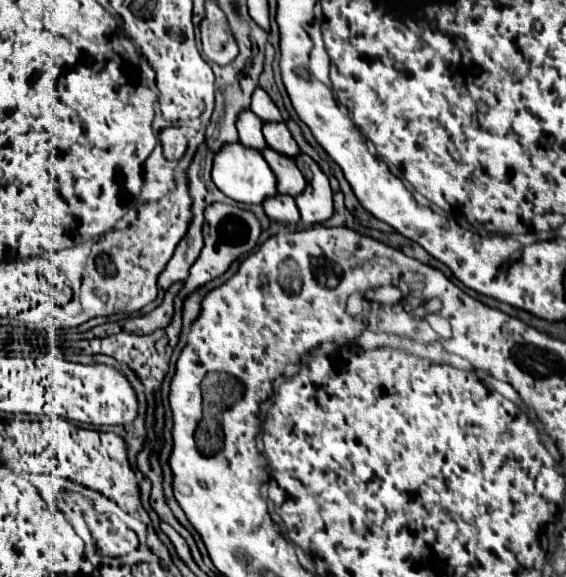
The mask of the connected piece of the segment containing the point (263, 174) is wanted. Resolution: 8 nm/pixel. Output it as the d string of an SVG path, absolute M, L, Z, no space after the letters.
M225 145L217 157L215 157L215 169L211 171L213 183L219 187L221 193L231 197L233 201L239 203L249 203L249 205L261 205L265 199L275 197L275 175L269 169L267 161L263 159L261 153L255 153L253 149L243 149L243 145Z

